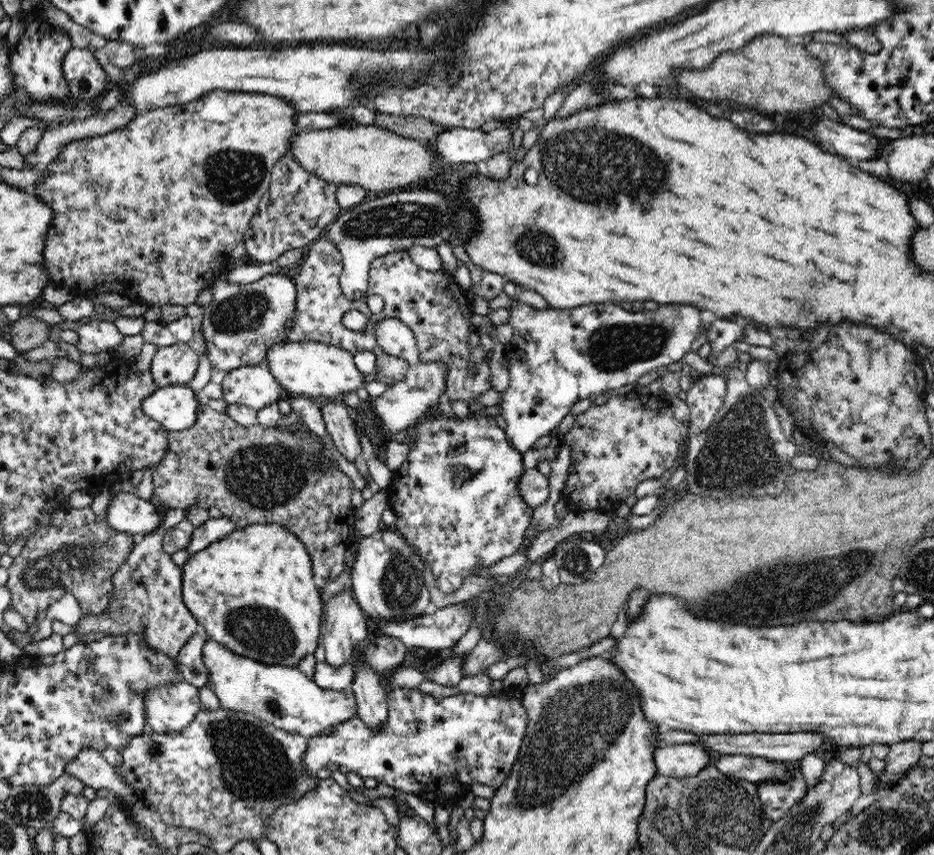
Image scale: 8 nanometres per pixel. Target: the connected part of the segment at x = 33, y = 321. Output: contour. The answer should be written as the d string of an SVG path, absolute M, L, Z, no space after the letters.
M22 317L12 322L7 330L10 333L9 344L18 352L26 352L42 346L49 338L52 325L36 319L36 317Z

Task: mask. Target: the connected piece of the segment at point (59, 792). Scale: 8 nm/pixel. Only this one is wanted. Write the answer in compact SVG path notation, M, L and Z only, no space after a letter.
M64 774L49 785L23 784L11 787L11 793L1 807L10 813L18 825L42 830L48 820L58 817L62 797L66 793L82 794L85 785L71 774Z

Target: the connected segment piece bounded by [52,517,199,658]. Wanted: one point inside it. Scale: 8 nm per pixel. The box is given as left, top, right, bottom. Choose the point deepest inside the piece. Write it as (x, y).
(147, 599)

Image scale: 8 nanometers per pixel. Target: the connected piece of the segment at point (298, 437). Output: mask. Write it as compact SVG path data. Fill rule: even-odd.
M200 405L197 408L197 417L195 420L195 425L184 430L169 431L169 445L166 453L167 457L164 457L154 468L152 468L152 478L155 487L156 497L160 504L166 509L182 508L186 509L190 504L195 504L200 506L200 508L210 508L211 506L216 506L220 509L222 517L228 517L238 529L242 529L248 525L254 524L272 524L283 526L290 532L294 533L307 548L308 554L312 559L313 568L313 581L316 586L324 586L329 580L334 580L338 578L341 572L344 572L344 554L349 548L349 545L356 540L356 535L354 535L356 513L353 512L357 508L354 505L351 497L353 496L353 483L350 478L338 469L336 461L331 458L331 455L323 453L324 443L320 443L312 432L308 430L304 423L302 426L294 426L294 428L277 428L277 427L264 427L260 423L254 426L240 426L237 422L234 422L225 413L220 413L206 405Z

